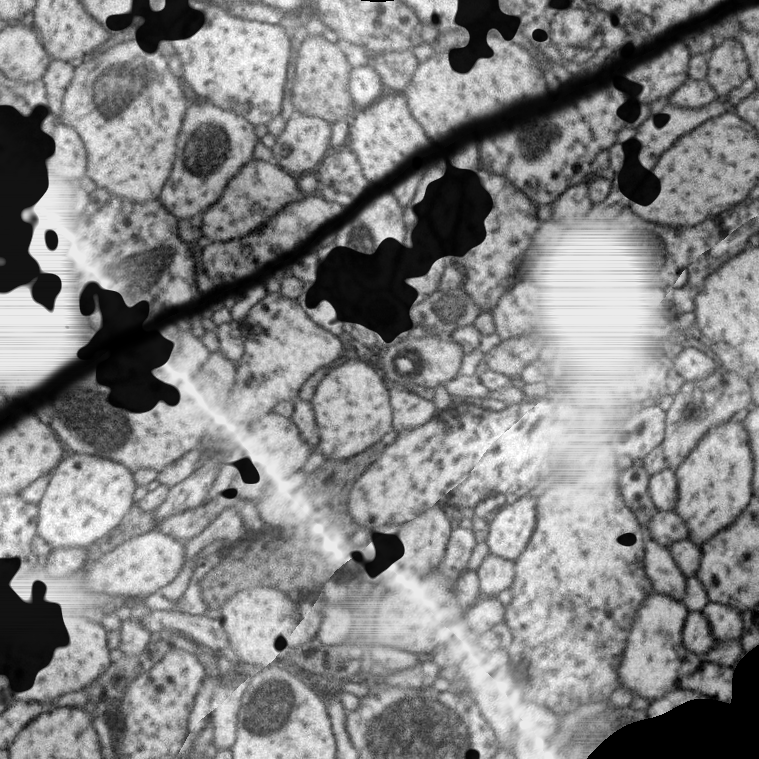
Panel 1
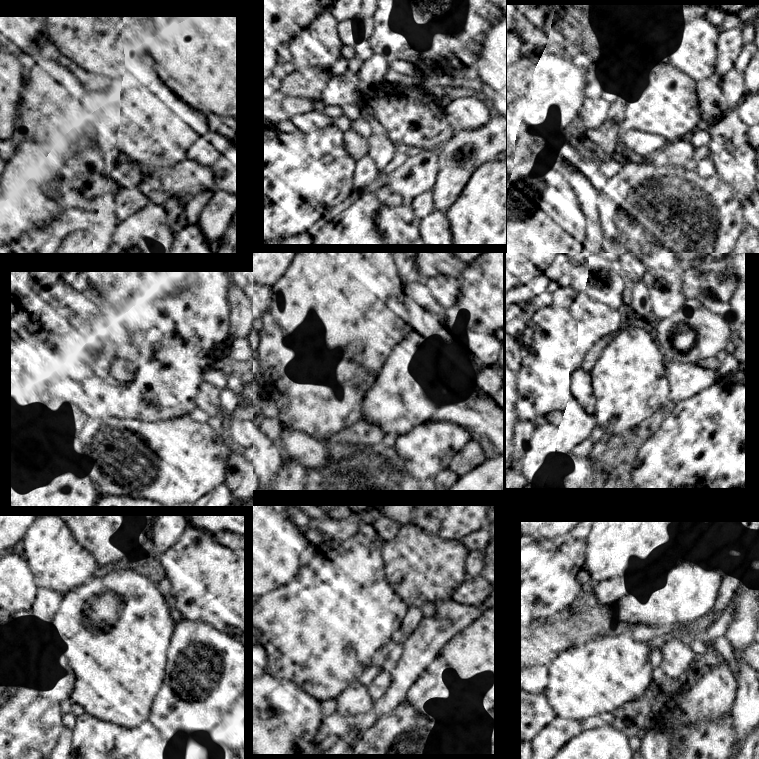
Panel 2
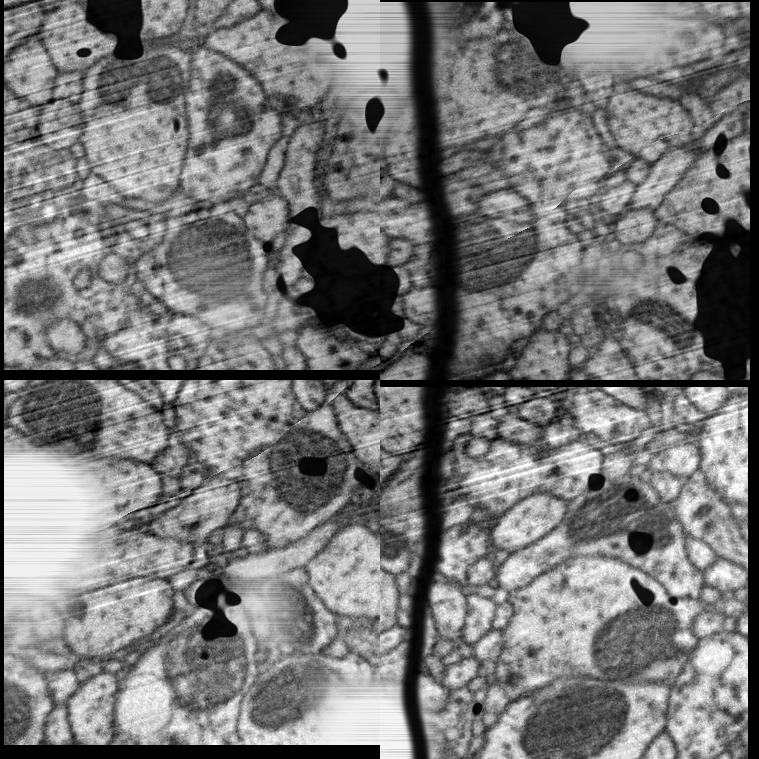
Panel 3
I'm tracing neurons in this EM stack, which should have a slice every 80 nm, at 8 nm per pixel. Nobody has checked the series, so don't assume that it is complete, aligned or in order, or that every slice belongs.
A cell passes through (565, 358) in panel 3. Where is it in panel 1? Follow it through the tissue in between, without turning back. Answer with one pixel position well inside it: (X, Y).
(519, 313)

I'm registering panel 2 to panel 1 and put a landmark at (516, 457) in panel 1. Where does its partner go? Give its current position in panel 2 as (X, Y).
(287, 201)

